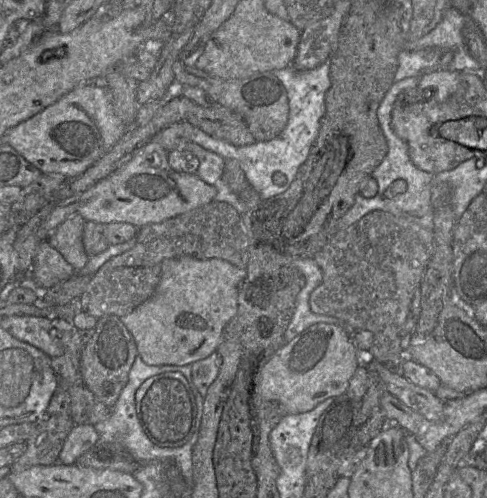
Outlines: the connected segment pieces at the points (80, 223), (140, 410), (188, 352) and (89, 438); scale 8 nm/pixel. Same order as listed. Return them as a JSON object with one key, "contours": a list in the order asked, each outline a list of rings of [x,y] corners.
{"contours":[[[[78,213],[70,215],[61,223],[46,241],[54,247],[75,271],[81,270],[89,256],[83,246],[83,232],[86,221]]],[[[166,372],[145,380],[135,393],[135,407],[144,433],[160,447],[181,447],[194,434],[197,426],[197,401],[187,378],[180,372]]],[[[189,256],[170,258],[162,263],[160,281],[153,295],[143,304],[134,309],[130,314],[120,318],[121,322],[132,334],[138,350],[138,356],[148,364],[153,366],[159,365],[176,365],[184,366],[202,360],[215,352],[220,344],[223,330],[228,322],[236,315],[238,311],[238,287],[246,276],[245,268],[238,268],[231,263],[222,259],[200,260]]],[[[82,424],[73,426],[63,444],[58,462],[64,465],[75,464],[76,460],[91,449],[98,439],[99,434],[94,425]]]]}

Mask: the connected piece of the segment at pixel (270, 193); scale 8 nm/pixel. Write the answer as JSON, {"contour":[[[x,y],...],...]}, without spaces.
{"contour":[[[329,61],[318,67],[298,71],[292,65],[272,71],[284,84],[289,98],[289,118],[283,133],[270,141],[256,141],[248,146],[235,146],[214,138],[194,127],[191,142],[211,151],[225,160],[237,160],[249,184],[262,200],[285,193],[295,180],[319,135],[326,112],[325,97],[331,86]]]}

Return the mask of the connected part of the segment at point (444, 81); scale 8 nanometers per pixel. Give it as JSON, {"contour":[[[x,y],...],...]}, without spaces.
{"contour":[[[452,68],[423,73],[418,81],[419,89],[437,102],[445,102],[458,88],[460,72]]]}

